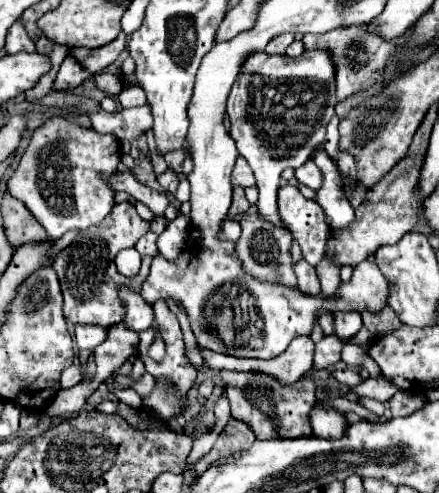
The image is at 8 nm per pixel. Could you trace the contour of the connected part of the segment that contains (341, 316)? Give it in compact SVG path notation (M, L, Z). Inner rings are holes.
M336 312L334 314L334 332L346 340L350 336L354 336L362 326L362 318L360 318L360 312Z

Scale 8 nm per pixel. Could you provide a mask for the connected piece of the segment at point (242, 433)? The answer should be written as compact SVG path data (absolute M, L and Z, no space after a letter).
M230 420L228 426L220 432L214 448L204 458L200 458L200 462L196 466L196 472L204 472L210 466L210 462L216 462L216 460L220 460L220 458L224 458L224 456L228 456L232 452L250 448L254 444L254 440L256 438L254 438L252 430L244 422Z

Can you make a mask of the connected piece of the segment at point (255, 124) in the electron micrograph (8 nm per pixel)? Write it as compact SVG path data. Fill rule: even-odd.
M316 48L298 58L258 52L244 62L242 70L256 72L242 72L232 86L228 98L230 136L254 172L260 190L258 216L284 228L276 204L280 174L286 168L300 168L324 142L326 126L336 108L336 66L328 50Z

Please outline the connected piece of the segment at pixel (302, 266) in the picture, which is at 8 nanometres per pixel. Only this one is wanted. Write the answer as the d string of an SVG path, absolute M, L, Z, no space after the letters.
M304 260L296 262L294 272L298 276L298 290L302 294L308 294L308 296L320 294L320 280L316 276L316 270L308 262L304 262Z

